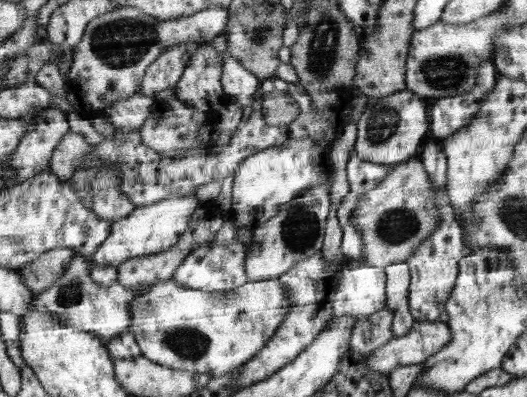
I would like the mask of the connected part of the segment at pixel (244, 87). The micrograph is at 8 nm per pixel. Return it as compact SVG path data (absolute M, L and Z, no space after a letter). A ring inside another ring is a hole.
M224 56L223 59L221 82L226 96L239 107L251 105L262 80L254 72L248 71L237 58Z

